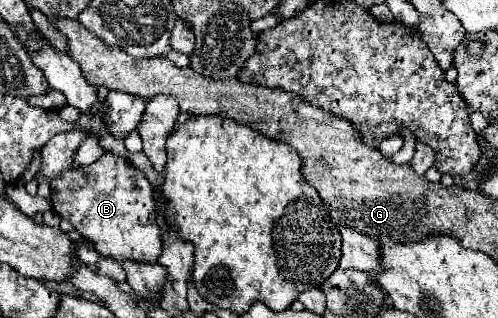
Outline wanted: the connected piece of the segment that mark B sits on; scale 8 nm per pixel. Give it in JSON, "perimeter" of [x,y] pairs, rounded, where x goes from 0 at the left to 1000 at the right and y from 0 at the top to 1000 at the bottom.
{"perimeter":[[[213,478],[173,528],[145,528],[124,541],[108,566],[100,566],[100,635],[104,635],[104,660],[120,686],[141,692],[141,704],[165,736],[165,748],[185,761],[197,799],[221,805],[233,824],[245,818],[305,824],[305,830],[317,824],[325,799],[325,748],[321,748],[321,717],[313,704],[305,585],[293,566],[293,553],[261,516],[261,503]]]}

